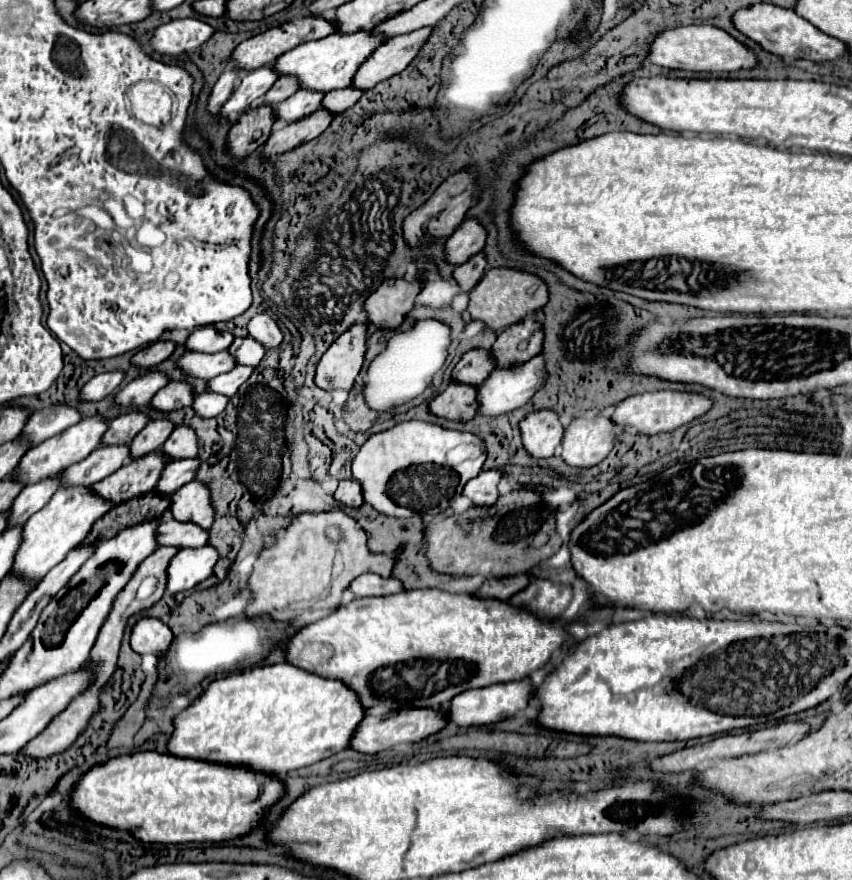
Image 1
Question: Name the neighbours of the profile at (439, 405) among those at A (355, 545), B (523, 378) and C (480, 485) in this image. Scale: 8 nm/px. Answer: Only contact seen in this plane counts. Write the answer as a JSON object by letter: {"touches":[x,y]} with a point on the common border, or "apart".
{"A":"apart","B":{"touches":[477,399]},"C":"apart"}

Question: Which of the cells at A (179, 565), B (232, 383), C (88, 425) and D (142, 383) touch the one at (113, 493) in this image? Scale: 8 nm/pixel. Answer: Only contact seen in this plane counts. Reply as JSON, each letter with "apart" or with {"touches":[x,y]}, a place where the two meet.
{"A":"apart","B":"apart","C":"apart","D":"apart"}

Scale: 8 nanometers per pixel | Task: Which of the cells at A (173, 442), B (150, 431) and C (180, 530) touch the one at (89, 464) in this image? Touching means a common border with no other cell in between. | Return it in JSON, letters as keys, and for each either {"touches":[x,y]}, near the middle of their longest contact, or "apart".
{"A":"apart","B":{"touches":[130,450]},"C":"apart"}

